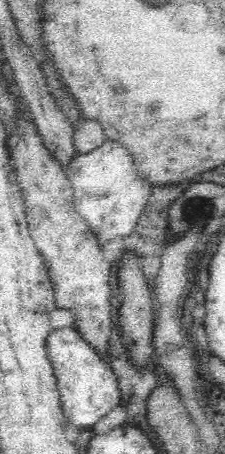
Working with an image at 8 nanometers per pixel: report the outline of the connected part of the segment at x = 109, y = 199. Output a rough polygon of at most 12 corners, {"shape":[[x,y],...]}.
{"shape":[[105,142],[66,175],[101,248],[138,230],[152,187]]}

